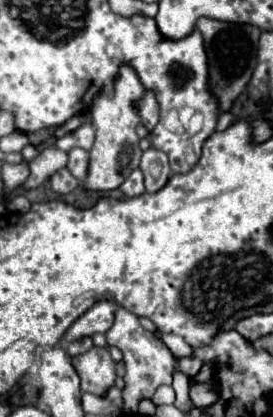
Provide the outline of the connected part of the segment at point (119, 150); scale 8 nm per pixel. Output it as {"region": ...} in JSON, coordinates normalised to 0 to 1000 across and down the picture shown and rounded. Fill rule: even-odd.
{"region":[[[451,151],[421,185],[414,228],[363,233],[341,242],[326,276],[341,285],[355,324],[348,324],[348,348],[326,362],[333,381],[326,381],[326,415],[319,415],[311,448],[341,453],[341,458],[429,453],[473,424],[473,415],[509,400],[509,381],[516,381],[524,362],[509,357],[502,300],[516,295],[516,281],[495,261],[495,242],[524,237],[524,228],[531,228],[531,209],[524,209],[502,170],[480,156]]]}

